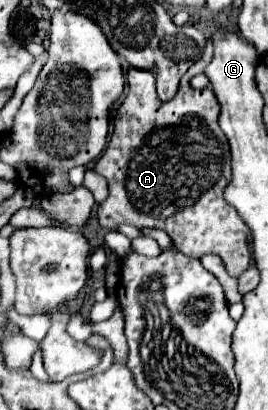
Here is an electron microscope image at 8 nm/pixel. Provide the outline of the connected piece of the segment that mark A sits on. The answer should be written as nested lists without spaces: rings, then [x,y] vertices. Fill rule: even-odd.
[[[129,69],[127,73],[127,83],[129,83],[129,91],[127,91],[127,97],[123,99],[123,103],[117,107],[115,115],[113,115],[113,135],[111,135],[111,141],[109,141],[109,147],[105,149],[105,153],[101,155],[101,159],[95,163],[93,171],[103,175],[107,179],[107,185],[109,185],[109,197],[99,205],[99,211],[97,211],[97,217],[99,217],[99,225],[107,231],[117,231],[119,225],[123,223],[129,223],[129,225],[135,225],[135,227],[147,227],[147,229],[163,229],[175,243],[175,247],[183,253],[183,255],[189,255],[189,257],[201,257],[205,253],[215,253],[221,257],[227,273],[231,277],[239,277],[249,265],[251,265],[251,251],[249,251],[249,227],[243,223],[243,219],[239,219],[237,211],[225,203],[223,199],[223,191],[227,187],[227,183],[231,181],[231,151],[229,151],[229,143],[227,143],[227,137],[225,133],[219,129],[219,101],[215,97],[215,93],[211,89],[193,89],[189,85],[189,79],[181,79],[179,83],[179,91],[177,95],[171,99],[171,101],[161,101],[157,97],[157,91],[155,91],[155,77],[149,73],[149,71],[141,71],[141,69]]]

